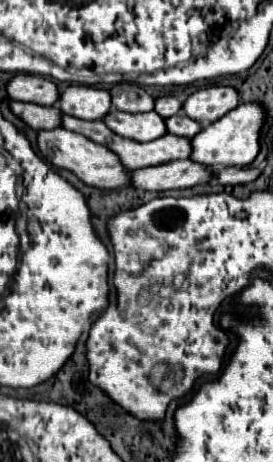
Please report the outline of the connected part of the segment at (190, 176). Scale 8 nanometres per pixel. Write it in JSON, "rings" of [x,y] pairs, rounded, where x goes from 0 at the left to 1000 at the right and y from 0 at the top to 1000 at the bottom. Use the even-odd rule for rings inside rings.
{"rings":[[[626,346],[582,359],[502,364],[473,372],[480,403],[524,411],[648,411],[766,394],[780,381],[758,364],[692,346]]]}

